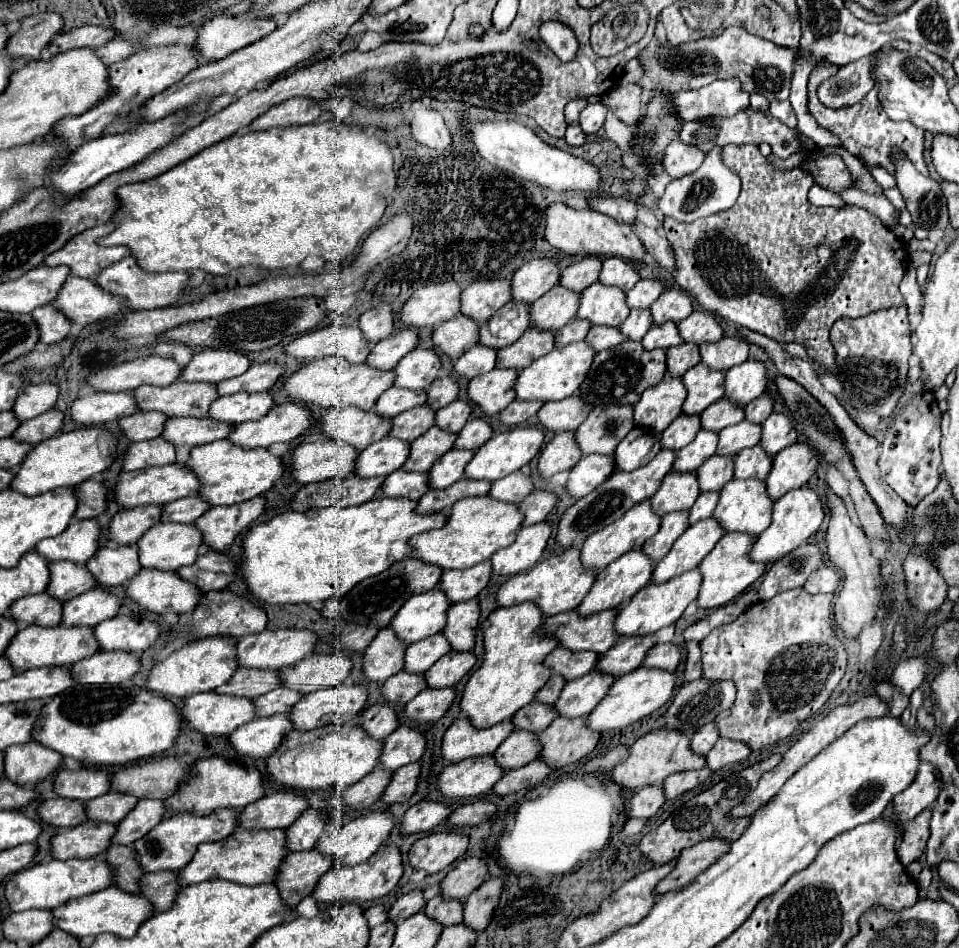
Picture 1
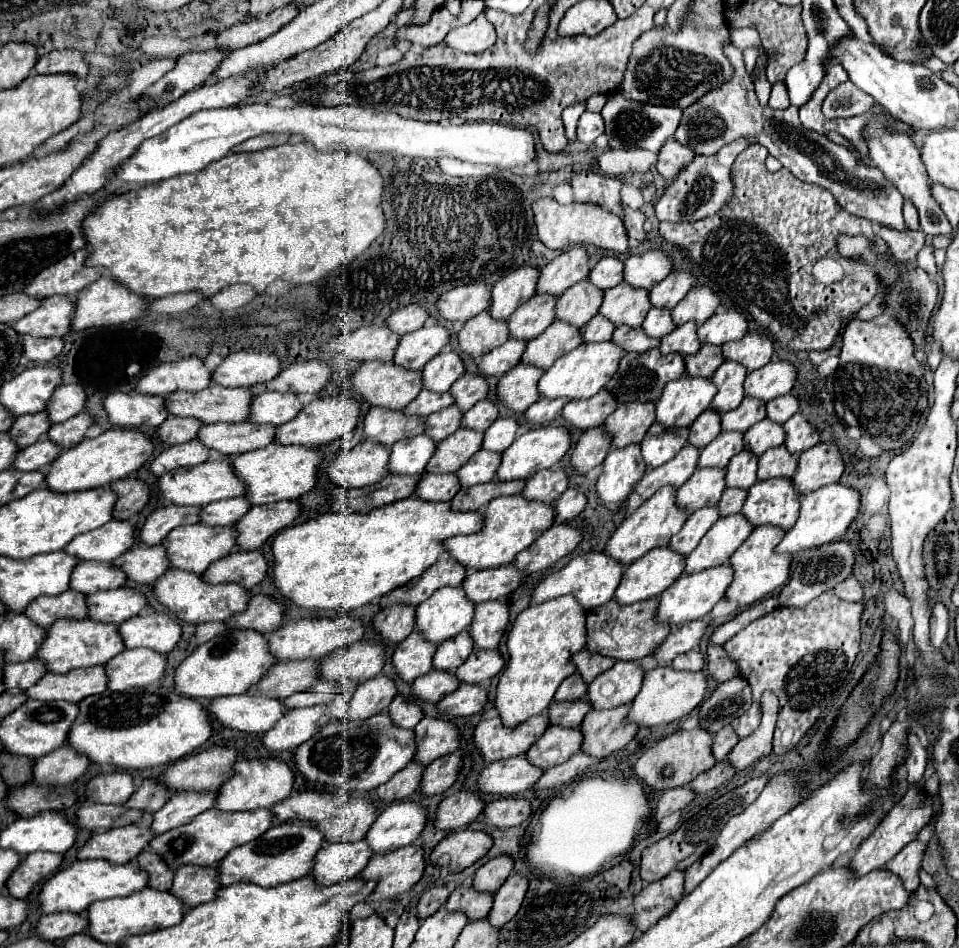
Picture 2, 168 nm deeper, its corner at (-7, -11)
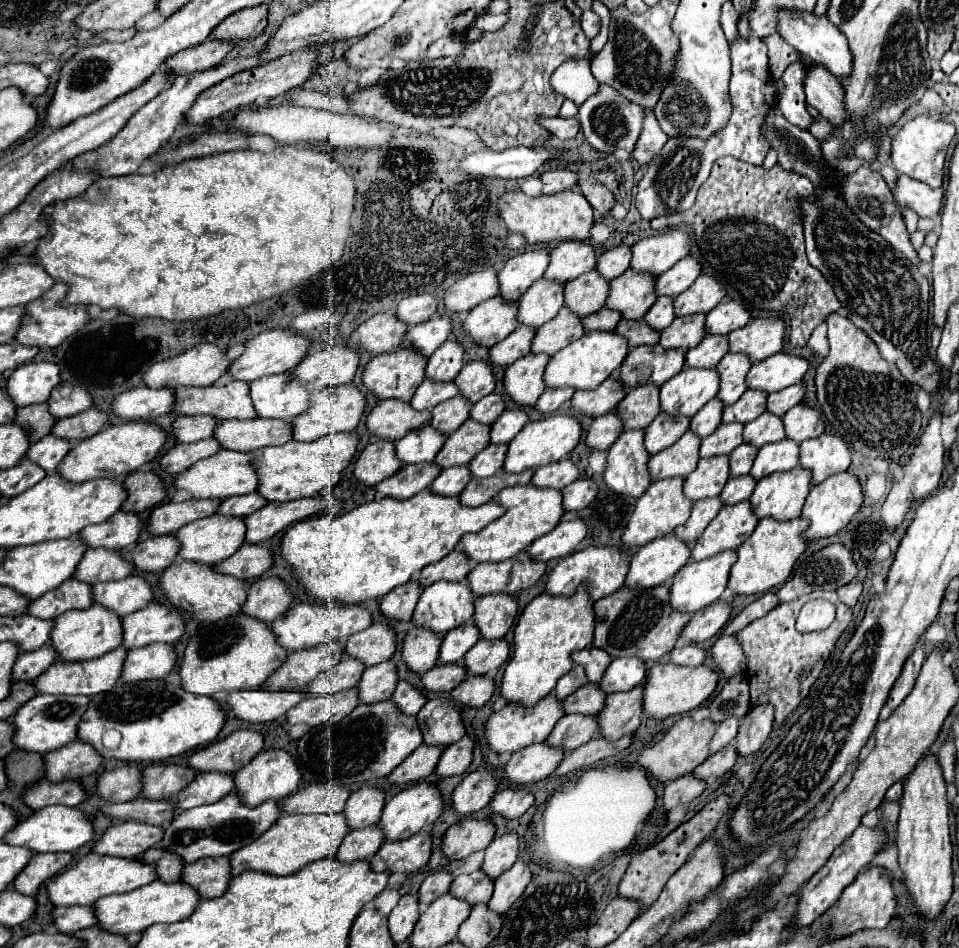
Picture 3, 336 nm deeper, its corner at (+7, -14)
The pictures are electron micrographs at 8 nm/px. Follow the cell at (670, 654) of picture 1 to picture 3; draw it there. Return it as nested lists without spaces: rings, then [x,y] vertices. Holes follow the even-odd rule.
[[[676,645],[670,651],[670,663],[672,665],[696,667],[696,665],[702,665],[704,659],[706,659],[706,651],[700,649],[698,645]]]

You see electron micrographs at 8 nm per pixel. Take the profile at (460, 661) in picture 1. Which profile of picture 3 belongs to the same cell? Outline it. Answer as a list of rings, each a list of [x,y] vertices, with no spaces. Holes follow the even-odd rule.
[[[480,639],[466,655],[464,667],[468,675],[488,675],[496,671],[508,659],[508,643],[504,639],[484,641]]]

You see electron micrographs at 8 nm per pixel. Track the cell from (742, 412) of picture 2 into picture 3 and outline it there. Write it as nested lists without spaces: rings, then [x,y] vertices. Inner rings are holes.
[[[748,389],[734,405],[722,411],[722,423],[750,423],[766,411],[766,393]]]

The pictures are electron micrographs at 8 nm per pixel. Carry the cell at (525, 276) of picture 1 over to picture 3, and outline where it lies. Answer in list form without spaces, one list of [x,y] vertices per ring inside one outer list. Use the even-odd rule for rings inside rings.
[[[564,241],[550,251],[550,263],[544,271],[544,277],[558,283],[568,283],[582,273],[588,273],[596,267],[594,249],[588,243]]]

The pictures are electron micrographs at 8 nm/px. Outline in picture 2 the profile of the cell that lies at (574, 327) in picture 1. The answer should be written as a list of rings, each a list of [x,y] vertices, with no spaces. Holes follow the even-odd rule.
[[[596,314],[584,328],[582,328],[582,336],[586,342],[606,342],[612,338],[614,332],[614,324],[604,318],[602,314]]]

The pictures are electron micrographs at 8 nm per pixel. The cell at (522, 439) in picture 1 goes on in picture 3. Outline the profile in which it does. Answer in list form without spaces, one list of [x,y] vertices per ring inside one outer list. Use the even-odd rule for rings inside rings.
[[[550,415],[540,421],[530,421],[508,443],[508,453],[502,469],[506,473],[522,473],[524,469],[536,469],[540,465],[556,463],[578,445],[578,439],[580,439],[580,423],[570,415]]]

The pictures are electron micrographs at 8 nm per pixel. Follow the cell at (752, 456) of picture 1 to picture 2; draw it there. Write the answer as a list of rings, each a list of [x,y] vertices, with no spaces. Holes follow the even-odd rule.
[[[776,446],[766,450],[758,460],[758,480],[768,480],[776,476],[792,476],[798,468],[798,458],[790,456],[786,446]]]

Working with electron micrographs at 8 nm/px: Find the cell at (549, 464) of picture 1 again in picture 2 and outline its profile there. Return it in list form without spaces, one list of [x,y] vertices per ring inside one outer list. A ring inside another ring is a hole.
[[[604,426],[590,428],[578,440],[572,452],[572,464],[576,470],[580,470],[580,474],[588,474],[594,466],[604,462],[610,448],[612,448],[612,436],[606,432],[606,428]]]

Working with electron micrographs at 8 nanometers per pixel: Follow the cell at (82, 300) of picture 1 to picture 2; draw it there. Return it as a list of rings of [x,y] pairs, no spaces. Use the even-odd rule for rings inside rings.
[[[50,296],[40,302],[40,306],[12,322],[10,326],[18,334],[30,334],[38,338],[62,338],[70,332],[70,312],[74,312],[74,302],[66,296]]]

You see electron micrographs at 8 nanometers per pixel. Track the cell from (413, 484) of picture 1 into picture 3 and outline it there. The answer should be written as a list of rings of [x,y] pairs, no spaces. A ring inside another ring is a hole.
[[[452,467],[452,469],[444,469],[430,485],[432,493],[440,493],[444,497],[456,497],[464,487],[466,483],[470,481],[470,471],[468,467]]]

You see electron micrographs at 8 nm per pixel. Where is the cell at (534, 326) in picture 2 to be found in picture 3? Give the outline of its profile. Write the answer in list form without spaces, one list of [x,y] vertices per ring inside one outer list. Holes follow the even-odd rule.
[[[548,279],[536,281],[518,301],[518,323],[528,327],[542,327],[564,305],[564,285]]]

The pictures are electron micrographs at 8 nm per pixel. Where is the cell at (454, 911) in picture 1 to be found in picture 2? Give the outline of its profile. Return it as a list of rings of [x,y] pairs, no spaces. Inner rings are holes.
[[[460,884],[448,898],[446,910],[464,910],[468,920],[486,918],[494,902],[492,892],[478,892],[472,884]]]

